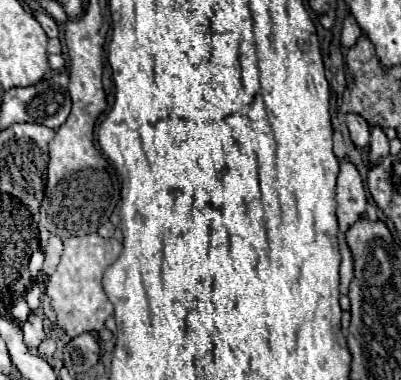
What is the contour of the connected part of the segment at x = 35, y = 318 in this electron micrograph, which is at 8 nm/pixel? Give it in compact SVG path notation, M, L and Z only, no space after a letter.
M36 312L28 316L28 320L22 324L22 330L24 330L24 342L28 344L28 348L38 346L46 338L44 328L42 328L42 318Z

